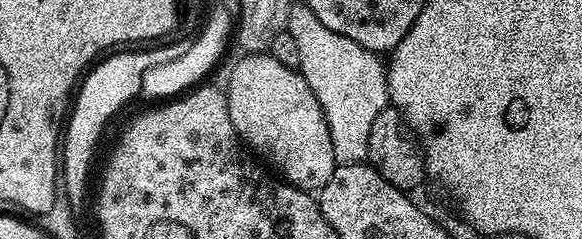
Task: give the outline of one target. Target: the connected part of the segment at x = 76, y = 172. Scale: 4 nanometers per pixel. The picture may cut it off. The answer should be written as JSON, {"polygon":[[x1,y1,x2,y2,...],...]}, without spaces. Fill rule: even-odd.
{"polygon":[[186,41,175,42,172,46,163,46,160,50,151,50,155,48,131,48,128,49,131,50,128,54,115,52,107,56,112,56,112,58,104,57,102,60,96,61,86,71,85,77,78,87,77,97,74,99,73,109,69,114,69,121,65,126,65,137,69,140,69,145,67,145,67,185,70,186,71,195,73,195,75,200,84,200,85,198,83,189,87,186,87,169,93,166,93,161,88,157,88,151,91,150,92,139,95,138,96,131,99,131,100,122,103,122,103,119,107,118,111,110,119,106,119,103,123,102,127,98,127,95,135,98,142,91,143,77,145,76,145,72,149,72,149,68,153,68,157,64,165,64,169,60,177,60,177,56,185,56,187,48,188,43]]}

